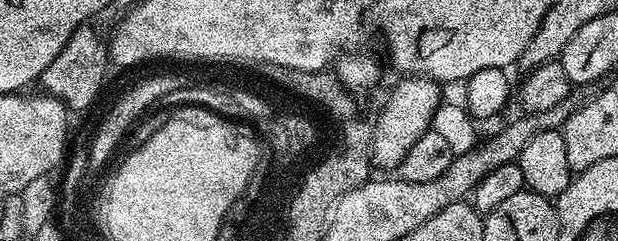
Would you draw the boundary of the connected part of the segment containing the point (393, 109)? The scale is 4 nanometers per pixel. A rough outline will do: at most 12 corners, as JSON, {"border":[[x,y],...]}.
{"border":[[414,75],[371,126],[372,165],[400,167],[432,127],[440,83]]}

